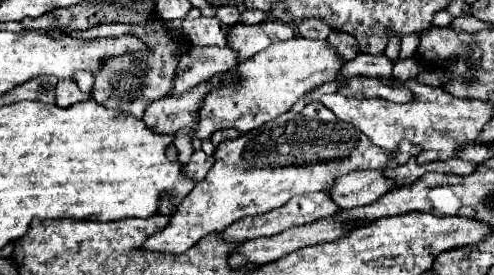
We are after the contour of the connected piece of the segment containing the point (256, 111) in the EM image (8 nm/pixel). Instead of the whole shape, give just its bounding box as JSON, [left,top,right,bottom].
[189,37,345,139]

